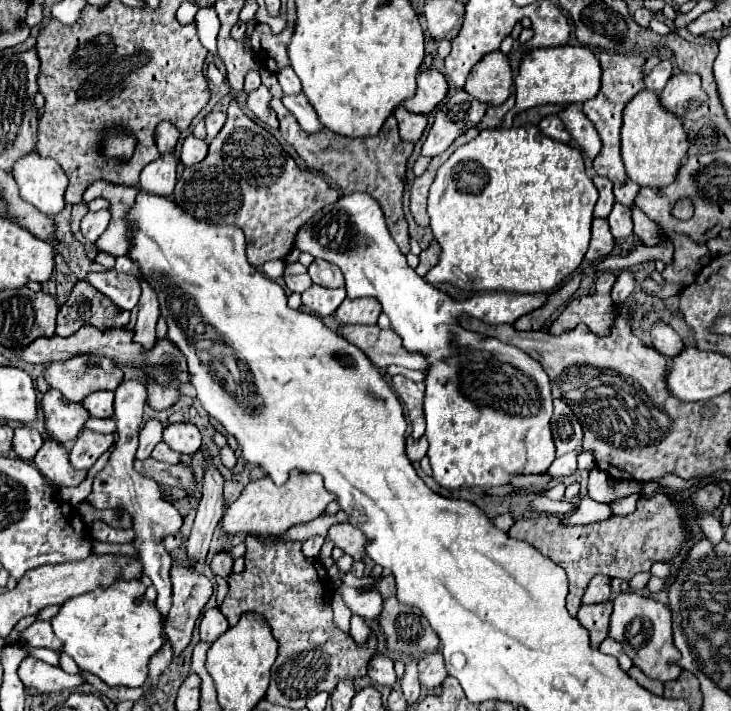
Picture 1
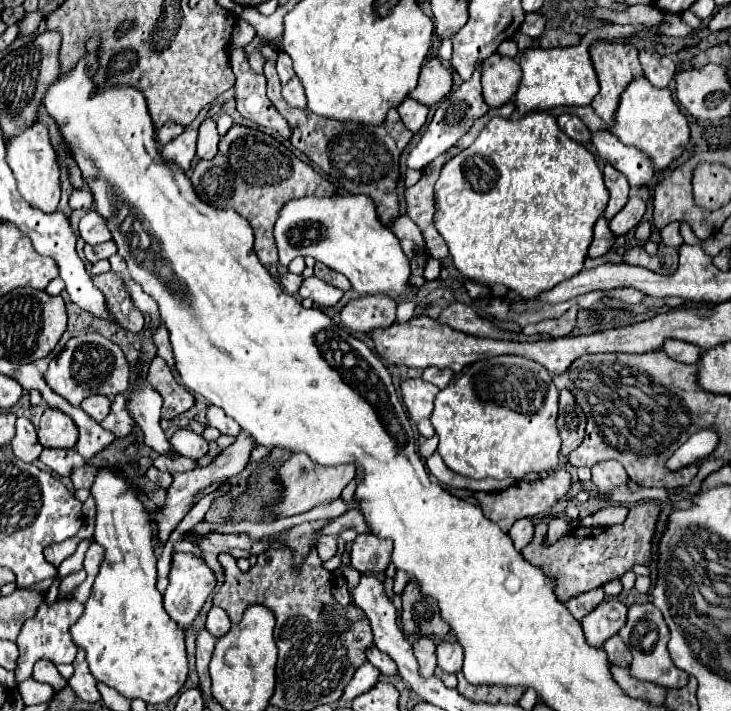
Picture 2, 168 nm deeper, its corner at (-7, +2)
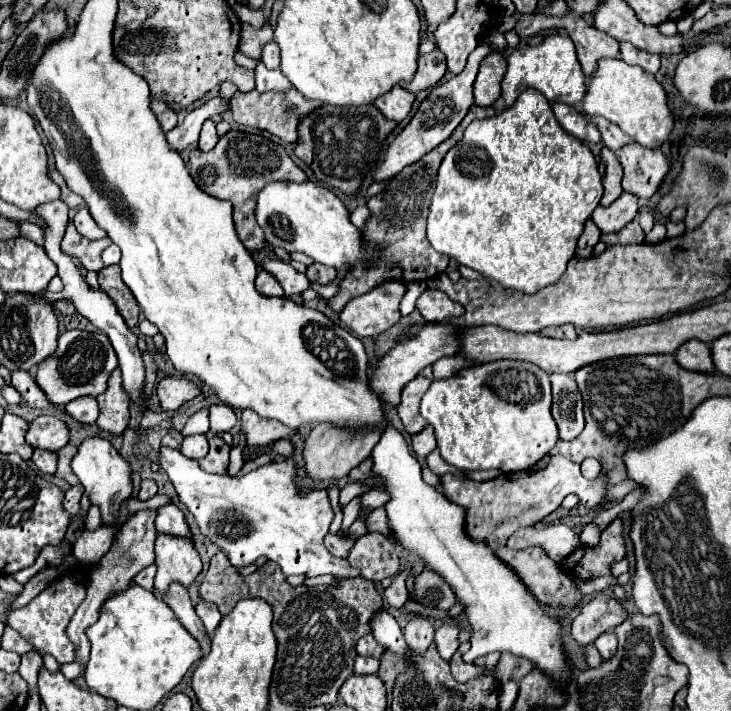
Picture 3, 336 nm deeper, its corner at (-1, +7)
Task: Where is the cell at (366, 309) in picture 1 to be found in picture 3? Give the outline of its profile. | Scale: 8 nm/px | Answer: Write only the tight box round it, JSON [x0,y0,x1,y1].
[339,280,405,338]

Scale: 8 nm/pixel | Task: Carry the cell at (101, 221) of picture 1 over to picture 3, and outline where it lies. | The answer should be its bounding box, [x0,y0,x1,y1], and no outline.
[73,206,105,240]

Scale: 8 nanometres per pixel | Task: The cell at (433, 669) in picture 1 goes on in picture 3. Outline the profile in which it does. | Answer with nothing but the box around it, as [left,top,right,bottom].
[435,624,459,660]

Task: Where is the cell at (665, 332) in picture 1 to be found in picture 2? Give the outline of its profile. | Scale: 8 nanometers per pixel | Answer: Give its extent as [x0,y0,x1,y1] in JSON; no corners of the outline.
[663,341,701,363]

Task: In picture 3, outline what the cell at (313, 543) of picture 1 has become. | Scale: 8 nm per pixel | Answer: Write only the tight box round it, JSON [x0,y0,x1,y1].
[325,534,355,558]

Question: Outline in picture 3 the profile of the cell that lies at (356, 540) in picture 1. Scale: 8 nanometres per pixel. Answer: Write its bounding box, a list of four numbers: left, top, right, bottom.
[349,532,399,582]

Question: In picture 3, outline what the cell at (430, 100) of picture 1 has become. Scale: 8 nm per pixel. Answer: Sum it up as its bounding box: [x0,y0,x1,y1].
[403,50,447,94]

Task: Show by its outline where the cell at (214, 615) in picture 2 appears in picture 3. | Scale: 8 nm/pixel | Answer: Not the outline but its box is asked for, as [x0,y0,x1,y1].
[195,600,221,634]

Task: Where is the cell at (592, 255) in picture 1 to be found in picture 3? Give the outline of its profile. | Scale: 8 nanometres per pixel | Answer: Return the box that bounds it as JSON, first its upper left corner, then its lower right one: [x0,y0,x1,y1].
[579,218,601,248]

